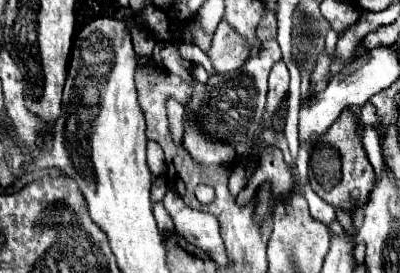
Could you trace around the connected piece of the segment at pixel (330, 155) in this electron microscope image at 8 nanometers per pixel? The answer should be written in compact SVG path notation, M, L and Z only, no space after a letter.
M345 110L333 122L333 126L327 130L327 134L317 140L317 144L311 152L311 162L309 164L311 164L311 170L313 170L313 178L309 178L311 188L329 206L341 208L345 212L353 212L353 210L365 206L365 202L369 200L369 190L373 188L373 182L375 182L375 174L373 174L373 168L367 160L363 144L359 140L353 112Z

